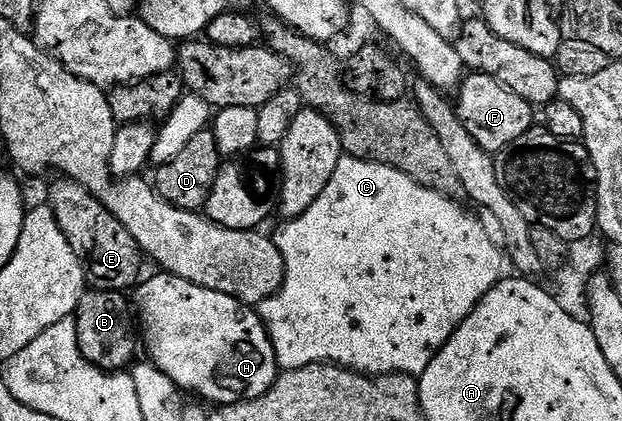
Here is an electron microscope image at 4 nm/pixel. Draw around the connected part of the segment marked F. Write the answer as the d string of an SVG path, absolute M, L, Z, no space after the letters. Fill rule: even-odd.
M469 73L461 81L458 93L460 95L454 98L458 120L466 126L466 132L470 132L470 136L474 136L476 143L488 154L495 156L502 148L514 144L514 140L518 140L522 132L532 129L534 125L534 107L522 100L522 96L510 92L510 88L506 88L490 76Z

